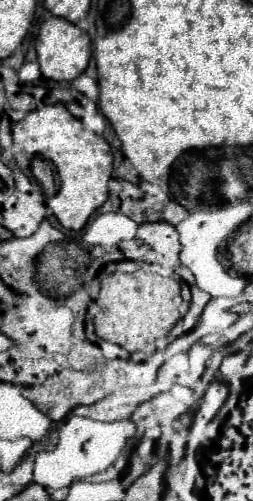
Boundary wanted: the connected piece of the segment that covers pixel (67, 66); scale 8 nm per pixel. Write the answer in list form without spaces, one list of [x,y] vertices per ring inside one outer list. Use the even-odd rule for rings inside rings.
[[[50,17],[41,24],[36,39],[37,62],[40,65],[42,78],[55,82],[76,79],[88,65],[92,52],[91,46],[89,36],[84,31],[80,31],[78,25],[68,23],[64,18]]]

